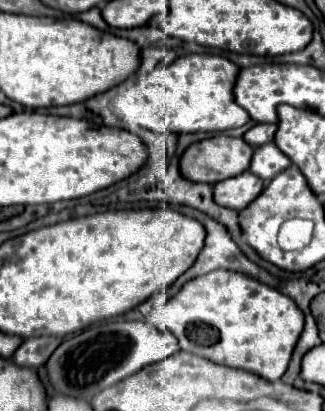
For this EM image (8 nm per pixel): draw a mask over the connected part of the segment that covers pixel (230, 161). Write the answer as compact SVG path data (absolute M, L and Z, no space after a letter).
M215 136L201 142L191 144L183 156L181 156L181 174L187 176L187 180L217 184L225 178L237 176L249 168L249 160L253 156L253 148L243 142L243 138L231 138L231 136Z

